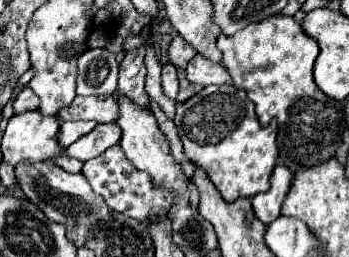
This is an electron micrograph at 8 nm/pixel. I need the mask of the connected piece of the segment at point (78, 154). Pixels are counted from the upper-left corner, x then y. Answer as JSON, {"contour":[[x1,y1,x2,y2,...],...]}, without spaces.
{"contour":[[102,123,96,125,86,137,80,137,76,143,66,147,66,155,78,161,88,161,98,157,112,145,118,145,120,129,116,123]]}

